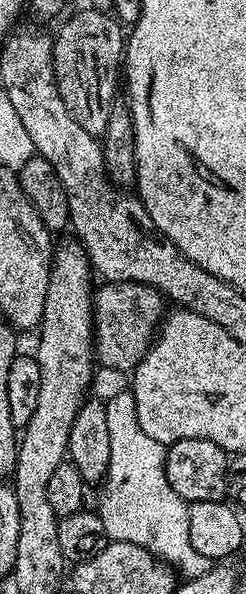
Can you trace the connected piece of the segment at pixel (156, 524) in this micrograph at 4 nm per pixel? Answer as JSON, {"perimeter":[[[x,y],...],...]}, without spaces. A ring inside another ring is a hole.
{"perimeter":[[[126,388],[111,398],[107,397],[105,403],[112,456],[108,456],[108,470],[96,513],[100,520],[104,520],[107,539],[136,544],[161,558],[175,571],[201,571],[204,560],[196,548],[192,548],[192,536],[188,536],[190,507],[172,492],[172,484],[166,479],[166,447],[152,440],[152,436],[140,428],[133,389]]]}

